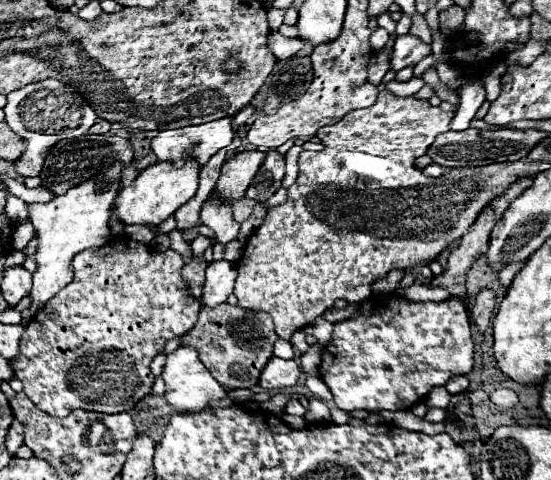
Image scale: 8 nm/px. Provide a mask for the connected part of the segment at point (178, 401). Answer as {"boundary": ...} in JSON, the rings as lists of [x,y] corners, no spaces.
{"boundary":[[[179,347],[175,353],[167,355],[163,379],[167,385],[165,399],[175,411],[183,411],[183,413],[199,411],[199,409],[205,409],[209,405],[209,401],[223,399],[227,395],[225,389],[221,387],[221,383],[217,383],[217,379],[213,379],[213,375],[209,375],[207,367],[201,363],[201,359],[199,359],[197,351],[193,351],[193,347]]]}

